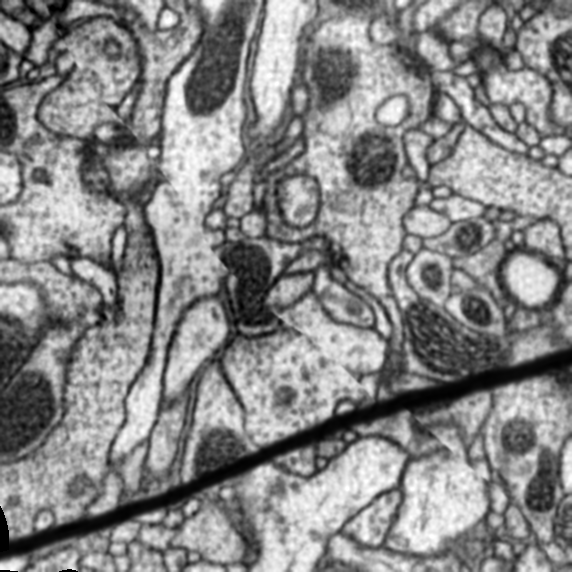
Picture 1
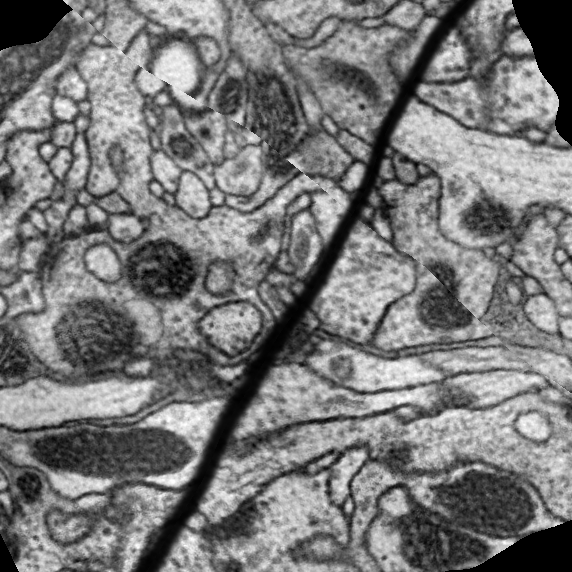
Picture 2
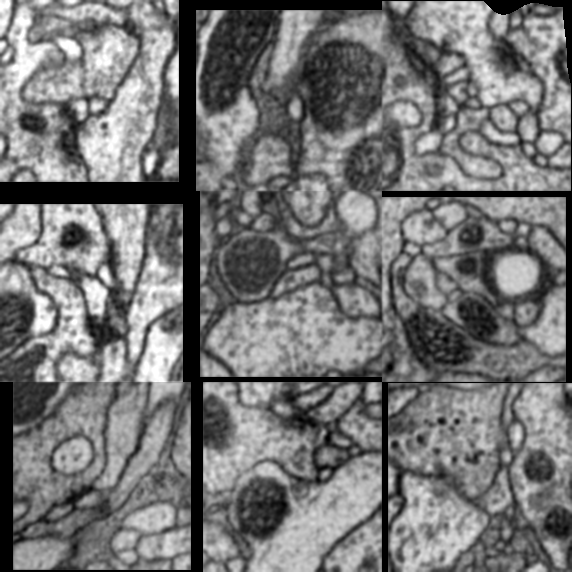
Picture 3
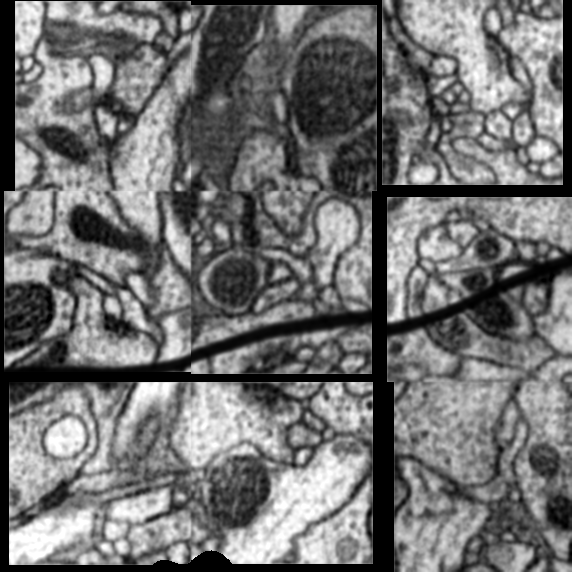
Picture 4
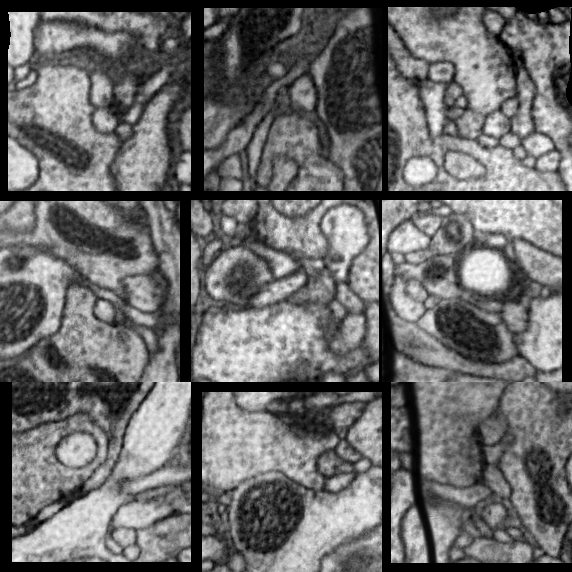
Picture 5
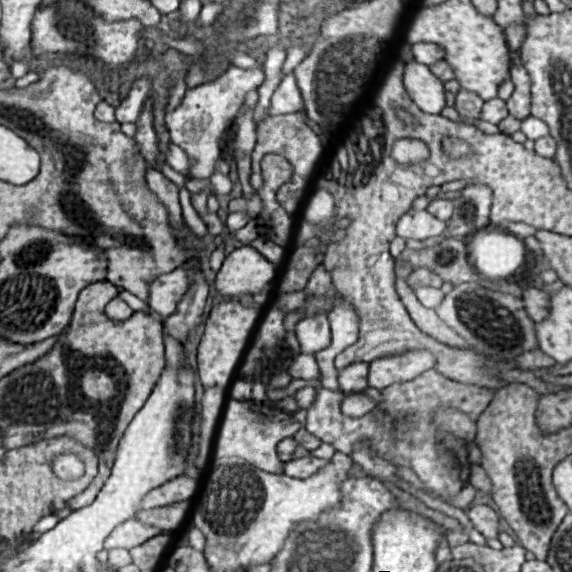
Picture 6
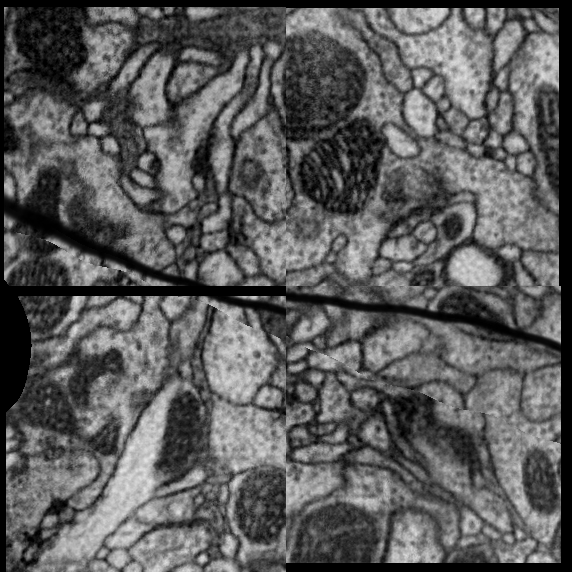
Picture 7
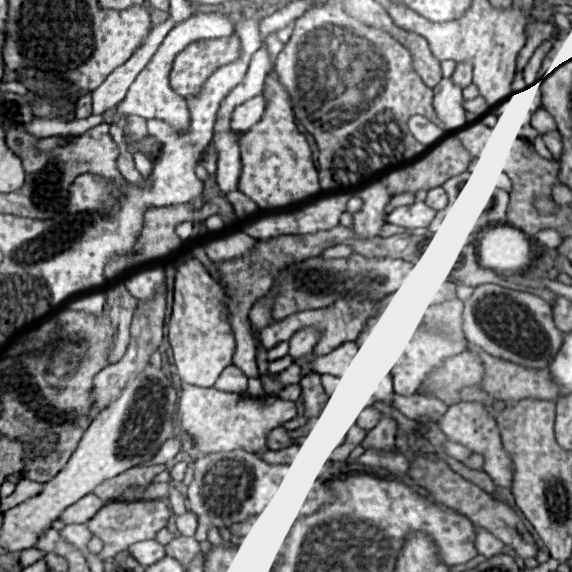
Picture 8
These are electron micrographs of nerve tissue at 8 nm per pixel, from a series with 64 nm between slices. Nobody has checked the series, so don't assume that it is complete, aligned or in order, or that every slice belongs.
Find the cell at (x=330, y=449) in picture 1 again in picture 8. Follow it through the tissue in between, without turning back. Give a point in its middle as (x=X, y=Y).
(x=278, y=439)

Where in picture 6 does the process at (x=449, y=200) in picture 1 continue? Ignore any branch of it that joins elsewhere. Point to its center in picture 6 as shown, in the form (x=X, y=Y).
(x=441, y=209)

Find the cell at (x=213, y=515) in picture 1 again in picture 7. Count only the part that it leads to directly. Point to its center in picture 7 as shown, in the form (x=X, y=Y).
(x=163, y=549)

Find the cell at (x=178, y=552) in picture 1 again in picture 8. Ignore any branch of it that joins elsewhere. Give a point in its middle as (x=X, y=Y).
(x=149, y=553)

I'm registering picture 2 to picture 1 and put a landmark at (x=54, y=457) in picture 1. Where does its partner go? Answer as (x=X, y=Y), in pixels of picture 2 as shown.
(x=514, y=458)

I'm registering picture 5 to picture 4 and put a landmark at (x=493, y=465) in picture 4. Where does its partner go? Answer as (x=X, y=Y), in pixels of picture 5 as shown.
(x=482, y=465)

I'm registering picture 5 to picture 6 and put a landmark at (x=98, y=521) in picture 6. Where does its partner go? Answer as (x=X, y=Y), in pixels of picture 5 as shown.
(x=103, y=504)

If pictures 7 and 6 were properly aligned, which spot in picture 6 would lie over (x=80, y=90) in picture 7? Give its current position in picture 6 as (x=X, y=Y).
(x=103, y=79)

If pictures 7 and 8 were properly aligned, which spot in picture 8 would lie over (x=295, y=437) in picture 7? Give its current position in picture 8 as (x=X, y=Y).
(x=276, y=439)

